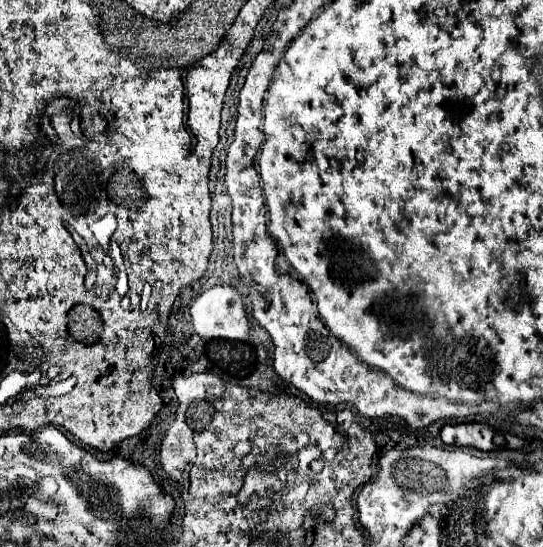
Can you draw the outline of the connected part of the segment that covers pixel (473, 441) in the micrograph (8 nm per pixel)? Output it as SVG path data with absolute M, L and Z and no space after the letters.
M460 423L442 427L442 441L446 445L470 445L480 451L492 451L492 437L494 429L486 423Z

